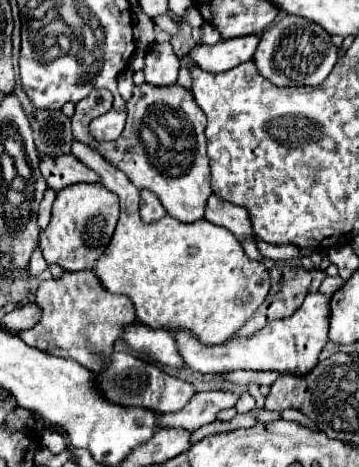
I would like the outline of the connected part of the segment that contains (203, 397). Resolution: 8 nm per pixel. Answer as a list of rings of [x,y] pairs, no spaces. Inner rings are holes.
[[[207,391],[197,393],[193,399],[189,399],[187,407],[177,413],[159,413],[157,415],[157,429],[165,427],[183,427],[185,431],[197,431],[199,427],[215,421],[217,413],[227,407],[235,407],[239,395],[229,391]]]

